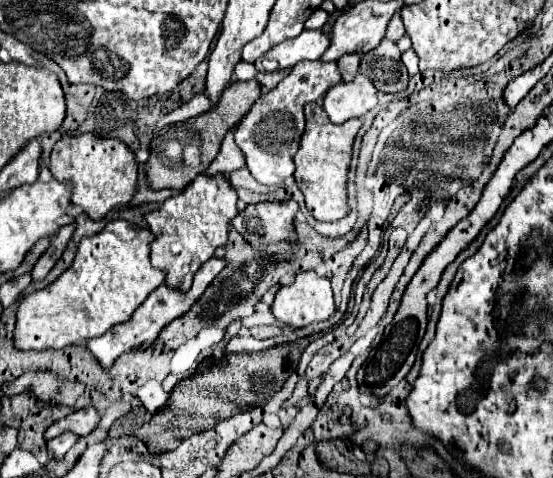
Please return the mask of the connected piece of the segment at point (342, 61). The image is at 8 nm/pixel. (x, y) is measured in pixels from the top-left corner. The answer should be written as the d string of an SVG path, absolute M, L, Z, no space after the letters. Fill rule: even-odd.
M347 54L347 56L339 58L337 64L339 64L339 70L341 70L345 82L355 80L355 76L359 72L359 62L361 62L361 56L359 54Z

